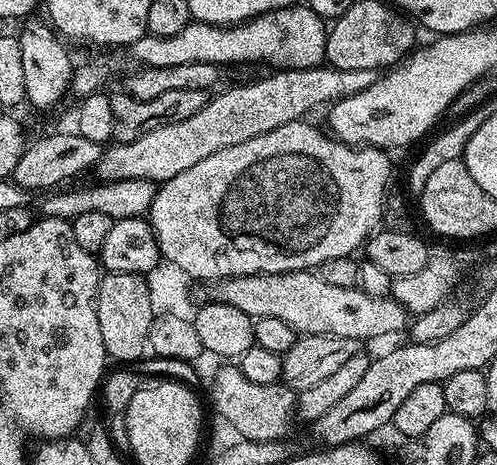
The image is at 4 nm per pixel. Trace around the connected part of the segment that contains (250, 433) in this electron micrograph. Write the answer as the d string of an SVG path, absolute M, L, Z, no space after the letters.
M227 364L217 370L214 381L210 383L211 398L215 401L215 410L226 425L237 428L240 439L248 442L277 442L286 439L291 430L291 417L295 414L296 391L290 386L274 382L273 384L253 384L245 378L238 365Z

